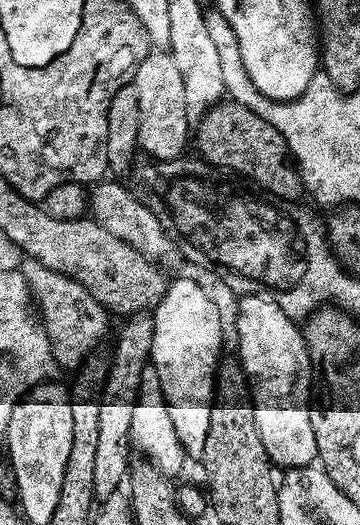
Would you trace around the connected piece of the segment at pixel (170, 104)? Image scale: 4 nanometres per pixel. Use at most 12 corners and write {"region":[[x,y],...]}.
{"region":[[170,52],[135,69],[139,150],[156,162],[189,146],[185,80]]}

